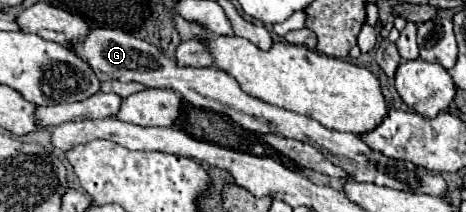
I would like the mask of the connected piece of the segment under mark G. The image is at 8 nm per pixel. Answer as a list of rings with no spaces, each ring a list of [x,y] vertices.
[[[93,28],[83,44],[75,46],[73,52],[81,56],[85,62],[91,64],[97,78],[101,82],[105,80],[121,80],[121,82],[139,82],[149,88],[169,88],[179,92],[189,104],[213,112],[227,114],[231,120],[241,124],[243,128],[255,132],[255,134],[277,134],[283,138],[299,140],[305,144],[311,144],[327,156],[333,164],[339,164],[353,180],[357,182],[371,182],[377,186],[387,186],[395,190],[407,190],[417,194],[435,194],[435,196],[447,196],[447,184],[439,174],[431,174],[425,168],[419,168],[407,160],[391,160],[383,156],[381,152],[375,152],[359,140],[359,136],[349,132],[337,132],[321,126],[317,120],[283,110],[279,106],[267,104],[259,98],[249,96],[239,88],[239,82],[233,76],[227,76],[221,68],[179,68],[173,58],[167,58],[163,50],[157,46],[139,40],[123,30],[111,30],[111,28]]]

